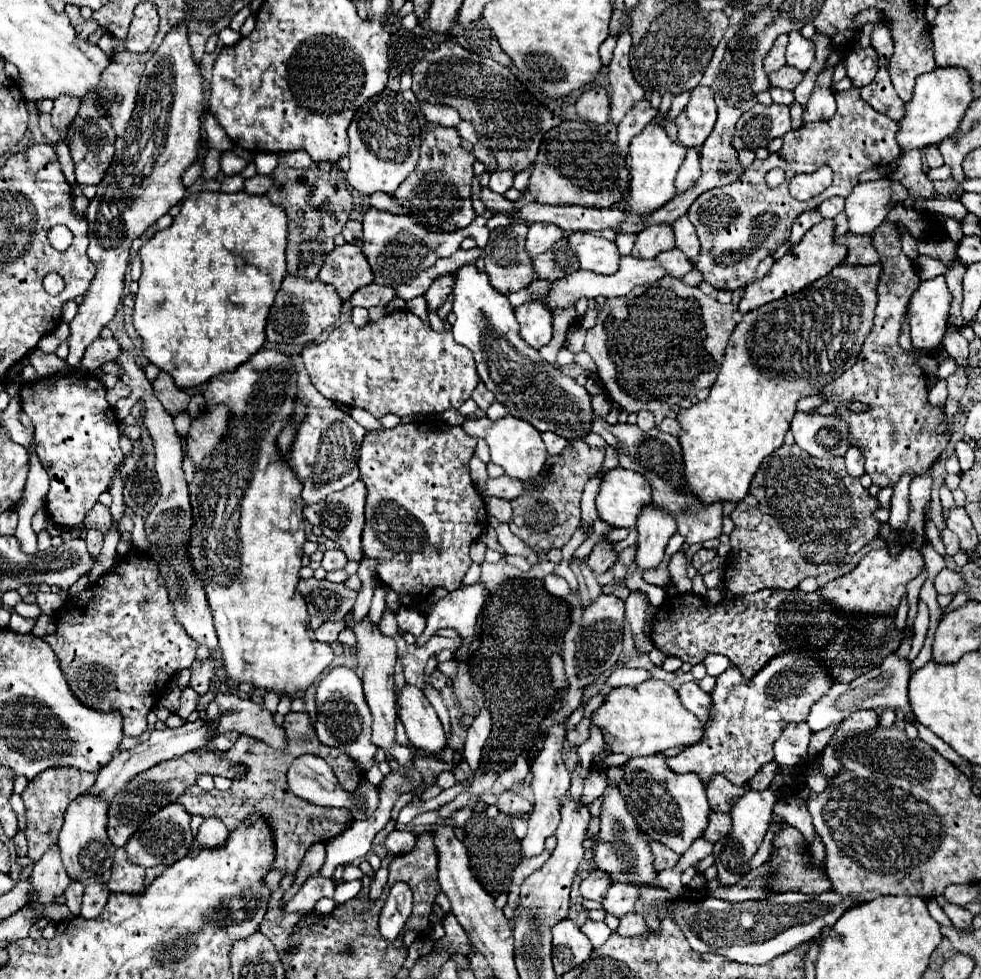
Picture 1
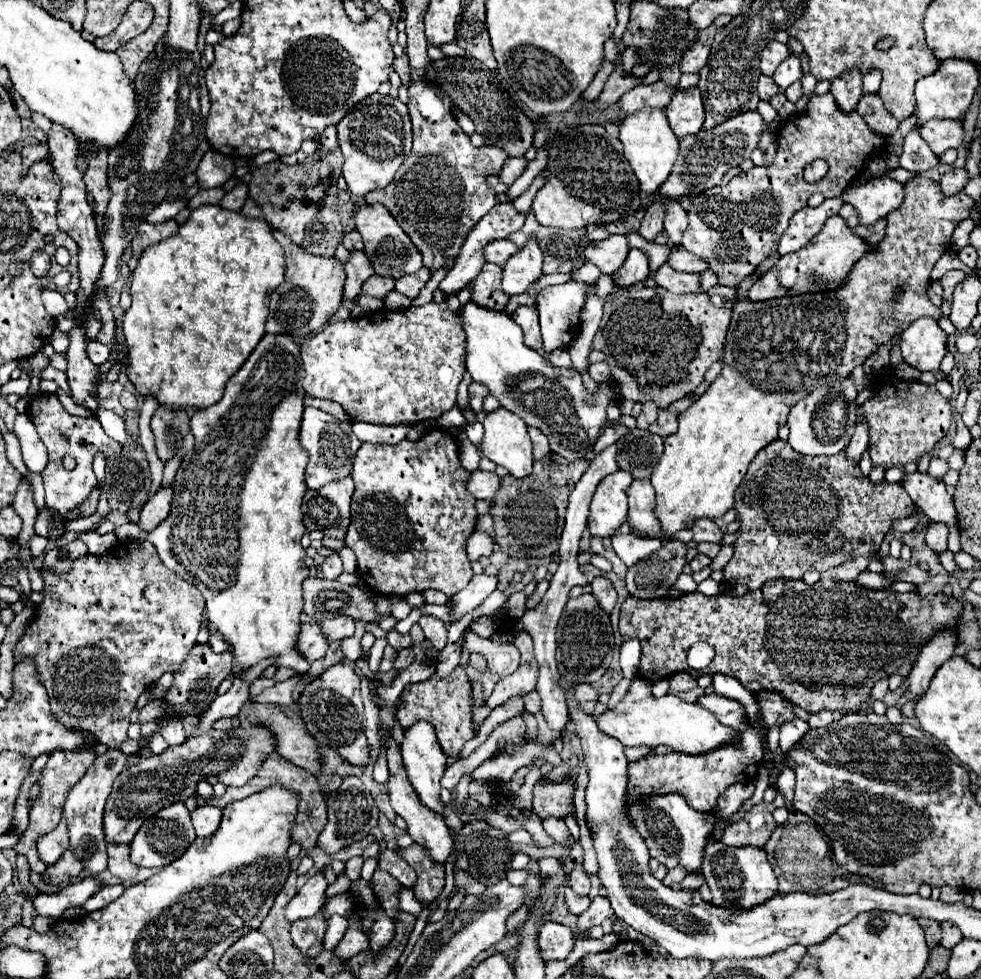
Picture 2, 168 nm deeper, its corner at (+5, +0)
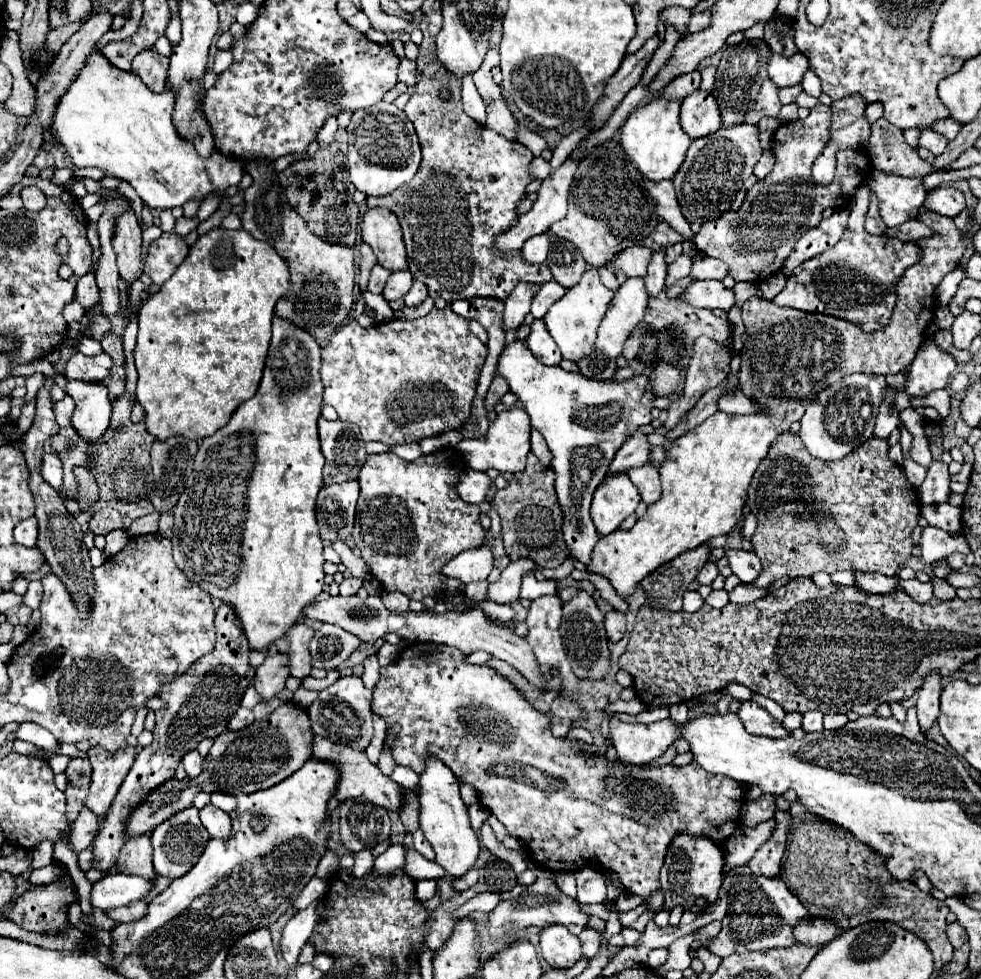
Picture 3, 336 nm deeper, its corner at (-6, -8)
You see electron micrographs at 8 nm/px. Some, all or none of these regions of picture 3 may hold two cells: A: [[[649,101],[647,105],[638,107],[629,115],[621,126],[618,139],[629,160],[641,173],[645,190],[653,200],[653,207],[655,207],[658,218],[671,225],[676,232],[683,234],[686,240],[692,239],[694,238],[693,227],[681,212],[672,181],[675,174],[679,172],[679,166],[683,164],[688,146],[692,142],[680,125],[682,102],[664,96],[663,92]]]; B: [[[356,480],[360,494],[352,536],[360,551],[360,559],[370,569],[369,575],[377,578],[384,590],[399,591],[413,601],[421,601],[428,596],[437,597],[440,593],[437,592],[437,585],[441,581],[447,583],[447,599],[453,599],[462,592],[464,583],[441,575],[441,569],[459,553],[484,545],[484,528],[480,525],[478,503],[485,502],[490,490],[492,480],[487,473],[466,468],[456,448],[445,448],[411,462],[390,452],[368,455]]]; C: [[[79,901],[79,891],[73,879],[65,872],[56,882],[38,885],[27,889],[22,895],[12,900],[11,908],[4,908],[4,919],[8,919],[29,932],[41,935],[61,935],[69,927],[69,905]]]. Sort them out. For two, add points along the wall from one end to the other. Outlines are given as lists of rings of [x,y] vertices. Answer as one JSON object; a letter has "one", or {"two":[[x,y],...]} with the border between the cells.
{"A":{"two":[[643,177],[651,180],[671,180]]},"B":{"two":[[466,469],[457,477],[454,490],[462,500],[477,505]]},"C":"one"}

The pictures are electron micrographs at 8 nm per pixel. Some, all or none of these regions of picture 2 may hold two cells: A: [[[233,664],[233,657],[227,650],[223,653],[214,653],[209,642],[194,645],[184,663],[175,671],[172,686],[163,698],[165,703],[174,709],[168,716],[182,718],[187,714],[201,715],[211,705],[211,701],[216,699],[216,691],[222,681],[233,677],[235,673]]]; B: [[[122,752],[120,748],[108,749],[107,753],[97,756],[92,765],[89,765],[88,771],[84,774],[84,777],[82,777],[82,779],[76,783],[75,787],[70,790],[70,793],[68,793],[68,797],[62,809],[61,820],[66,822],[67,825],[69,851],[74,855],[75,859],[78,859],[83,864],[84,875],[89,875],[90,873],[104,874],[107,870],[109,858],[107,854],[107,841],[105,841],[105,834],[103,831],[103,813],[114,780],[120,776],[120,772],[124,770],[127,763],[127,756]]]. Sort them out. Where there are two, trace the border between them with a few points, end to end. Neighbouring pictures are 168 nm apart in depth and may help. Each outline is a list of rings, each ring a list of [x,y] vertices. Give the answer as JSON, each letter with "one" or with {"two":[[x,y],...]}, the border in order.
{"A":"one","B":"one"}

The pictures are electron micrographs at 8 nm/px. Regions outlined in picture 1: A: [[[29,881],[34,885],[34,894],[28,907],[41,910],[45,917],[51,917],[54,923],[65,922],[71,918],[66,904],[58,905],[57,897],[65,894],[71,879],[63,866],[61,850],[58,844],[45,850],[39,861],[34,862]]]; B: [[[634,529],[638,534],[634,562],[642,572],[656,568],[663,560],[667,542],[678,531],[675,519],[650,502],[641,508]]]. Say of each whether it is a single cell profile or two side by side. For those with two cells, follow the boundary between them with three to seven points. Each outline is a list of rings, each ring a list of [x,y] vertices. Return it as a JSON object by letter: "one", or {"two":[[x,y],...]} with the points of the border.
{"A":"one","B":"one"}

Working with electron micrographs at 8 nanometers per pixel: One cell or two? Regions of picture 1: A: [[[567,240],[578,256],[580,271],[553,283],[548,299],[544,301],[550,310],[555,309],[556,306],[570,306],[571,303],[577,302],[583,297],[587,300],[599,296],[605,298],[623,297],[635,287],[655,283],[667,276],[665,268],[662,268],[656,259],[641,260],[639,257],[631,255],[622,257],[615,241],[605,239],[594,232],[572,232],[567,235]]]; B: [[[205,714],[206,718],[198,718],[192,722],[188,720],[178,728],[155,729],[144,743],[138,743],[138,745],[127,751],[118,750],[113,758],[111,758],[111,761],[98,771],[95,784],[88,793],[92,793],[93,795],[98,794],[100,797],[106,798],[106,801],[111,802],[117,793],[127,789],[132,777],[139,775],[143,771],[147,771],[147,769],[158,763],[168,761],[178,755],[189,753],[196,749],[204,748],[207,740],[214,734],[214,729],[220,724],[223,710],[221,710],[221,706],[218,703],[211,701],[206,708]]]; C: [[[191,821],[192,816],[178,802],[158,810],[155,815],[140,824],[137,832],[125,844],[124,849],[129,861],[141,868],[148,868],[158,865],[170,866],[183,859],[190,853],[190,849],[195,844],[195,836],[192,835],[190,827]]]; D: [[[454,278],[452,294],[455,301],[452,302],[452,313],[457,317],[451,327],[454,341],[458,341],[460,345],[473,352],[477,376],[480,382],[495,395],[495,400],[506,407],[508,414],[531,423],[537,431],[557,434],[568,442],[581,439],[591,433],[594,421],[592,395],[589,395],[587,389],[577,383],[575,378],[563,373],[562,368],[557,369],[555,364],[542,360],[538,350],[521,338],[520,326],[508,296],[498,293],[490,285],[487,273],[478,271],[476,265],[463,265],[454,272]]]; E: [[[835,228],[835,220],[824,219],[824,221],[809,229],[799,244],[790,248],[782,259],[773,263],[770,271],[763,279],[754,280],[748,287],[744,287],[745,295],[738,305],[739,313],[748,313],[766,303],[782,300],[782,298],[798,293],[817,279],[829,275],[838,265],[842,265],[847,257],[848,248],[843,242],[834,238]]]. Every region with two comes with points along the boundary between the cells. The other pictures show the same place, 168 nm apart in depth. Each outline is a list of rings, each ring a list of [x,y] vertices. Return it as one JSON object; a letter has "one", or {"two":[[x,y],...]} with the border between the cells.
{"A":{"two":[[622,257],[619,260],[618,268],[610,274],[580,270]]},"B":"one","C":"one","D":"one","E":"one"}

